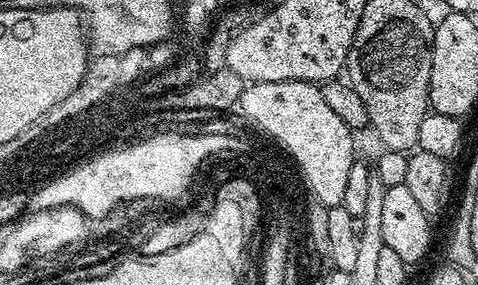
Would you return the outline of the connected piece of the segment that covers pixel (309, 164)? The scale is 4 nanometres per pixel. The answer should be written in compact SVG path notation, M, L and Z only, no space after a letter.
M278 80L253 82L245 85L238 103L241 110L260 130L265 130L283 153L295 162L305 177L305 184L322 205L338 206L343 203L346 180L357 157L352 143L354 132L342 124L335 112L326 104L323 89L315 82Z

